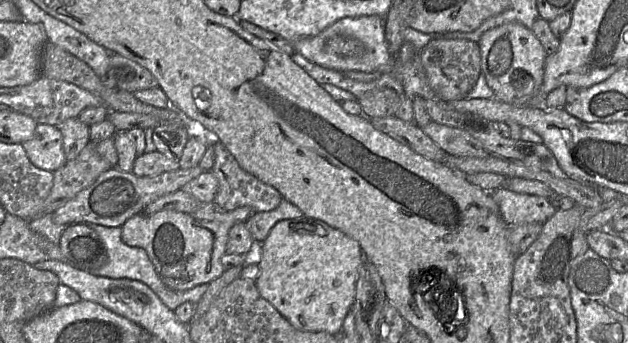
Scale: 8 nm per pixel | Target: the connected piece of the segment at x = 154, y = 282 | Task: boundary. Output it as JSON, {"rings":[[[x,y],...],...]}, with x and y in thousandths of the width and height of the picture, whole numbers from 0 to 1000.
{"rings":[[[142,653],[142,662],[159,691],[170,743],[167,770],[156,784],[142,790],[142,799],[177,813],[207,813],[226,822],[274,907],[293,880],[314,886],[330,845],[331,828],[322,828],[296,848],[277,848],[266,840],[248,796],[232,732],[221,720],[205,720],[196,708],[193,662],[167,662],[153,653]]]}

